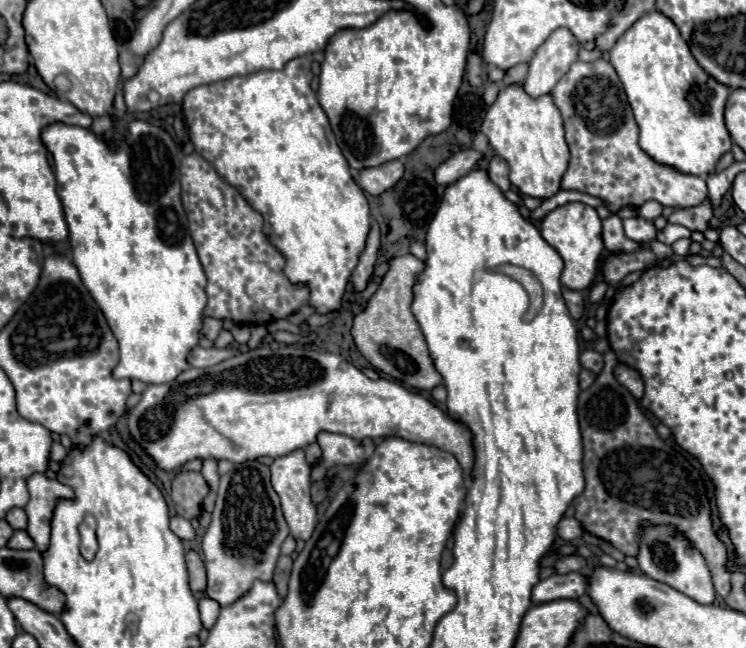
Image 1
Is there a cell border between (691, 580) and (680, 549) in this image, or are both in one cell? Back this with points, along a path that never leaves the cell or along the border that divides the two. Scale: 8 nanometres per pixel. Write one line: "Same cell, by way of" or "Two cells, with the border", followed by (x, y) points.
Same cell, by way of (687, 565)

